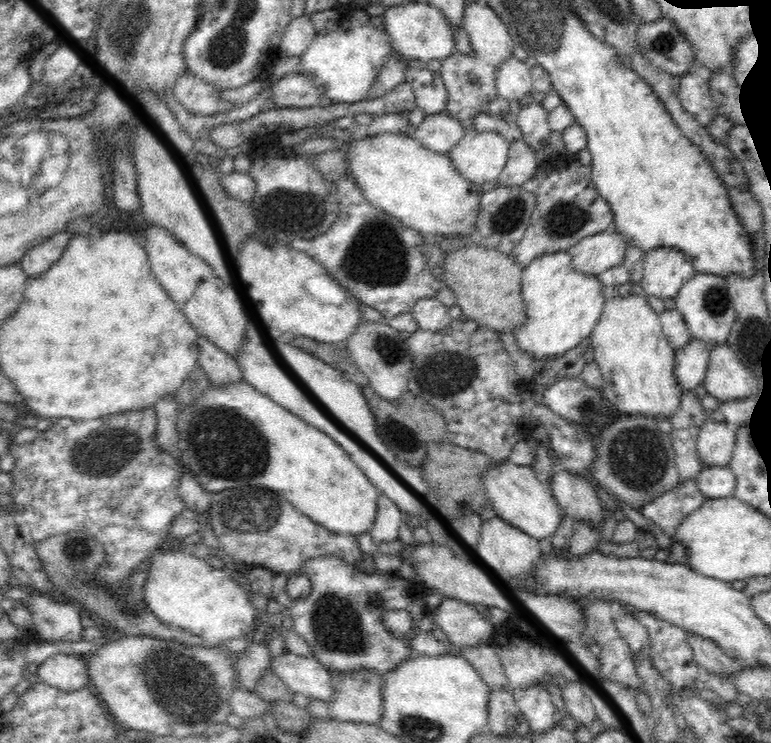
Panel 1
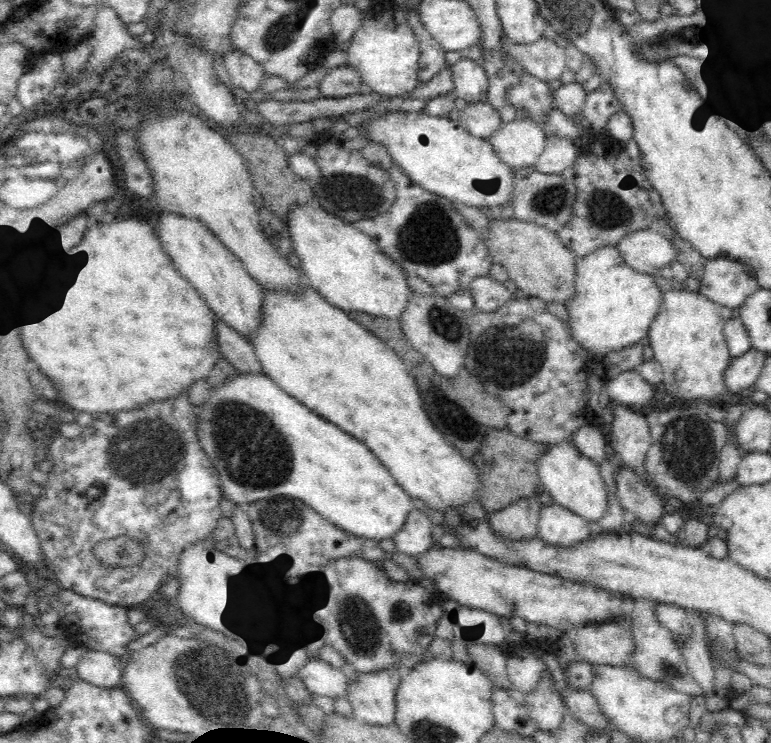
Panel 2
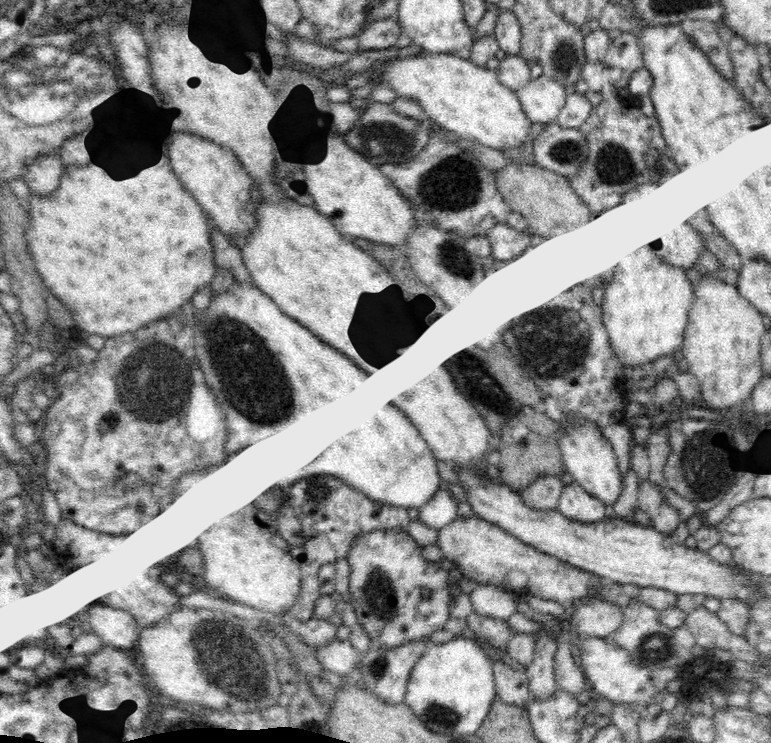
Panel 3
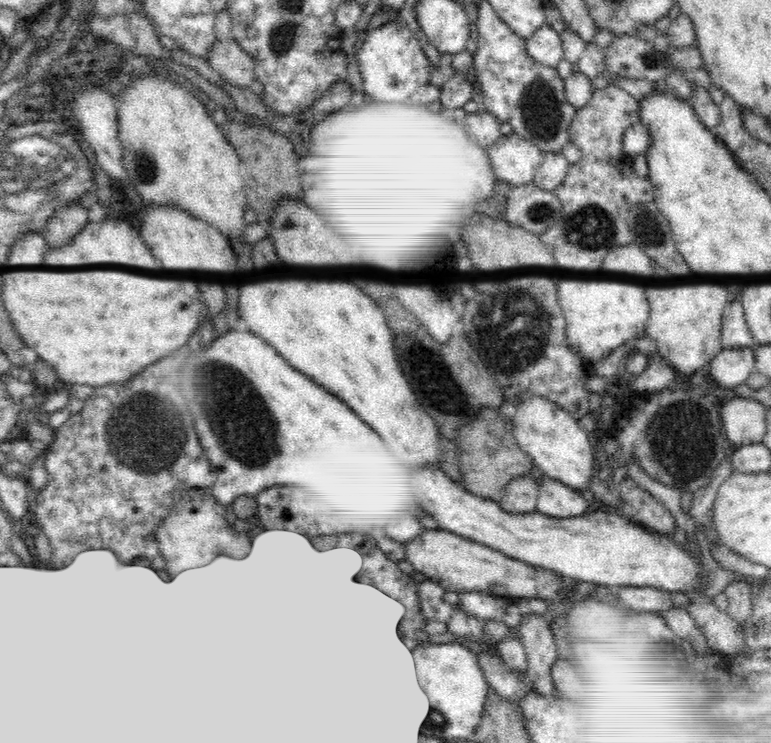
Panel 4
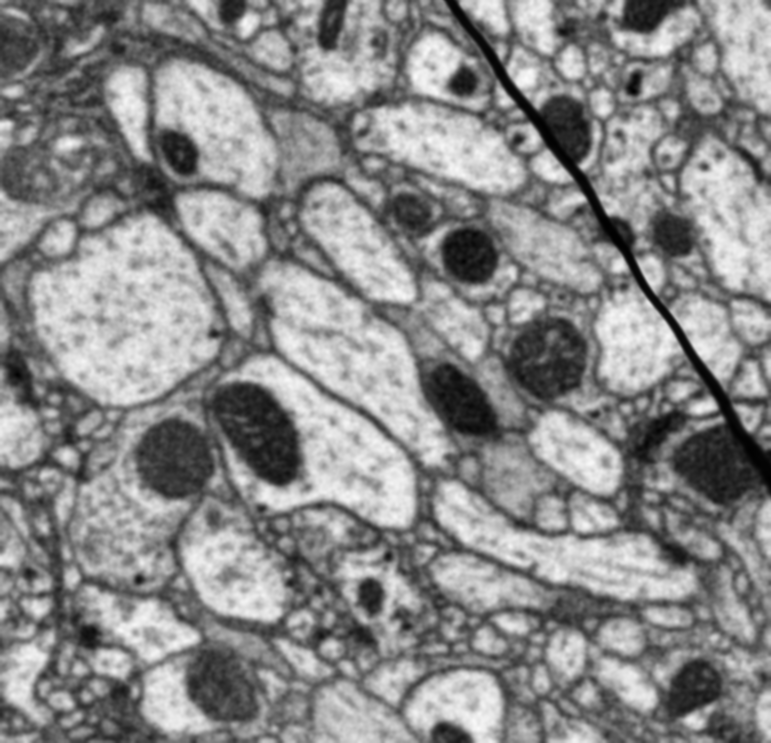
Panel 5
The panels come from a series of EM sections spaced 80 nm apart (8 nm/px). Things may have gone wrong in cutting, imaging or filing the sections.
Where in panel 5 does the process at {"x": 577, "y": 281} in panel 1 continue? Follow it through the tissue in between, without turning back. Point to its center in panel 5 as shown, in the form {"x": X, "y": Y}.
{"x": 642, "y": 343}

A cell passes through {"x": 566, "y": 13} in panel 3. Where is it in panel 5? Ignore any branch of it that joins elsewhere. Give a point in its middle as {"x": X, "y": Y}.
{"x": 570, "y": 63}

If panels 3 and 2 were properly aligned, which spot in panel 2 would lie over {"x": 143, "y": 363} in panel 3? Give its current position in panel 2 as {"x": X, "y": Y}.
{"x": 133, "y": 433}

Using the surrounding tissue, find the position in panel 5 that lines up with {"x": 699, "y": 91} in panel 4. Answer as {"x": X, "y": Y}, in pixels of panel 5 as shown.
{"x": 723, "y": 105}

